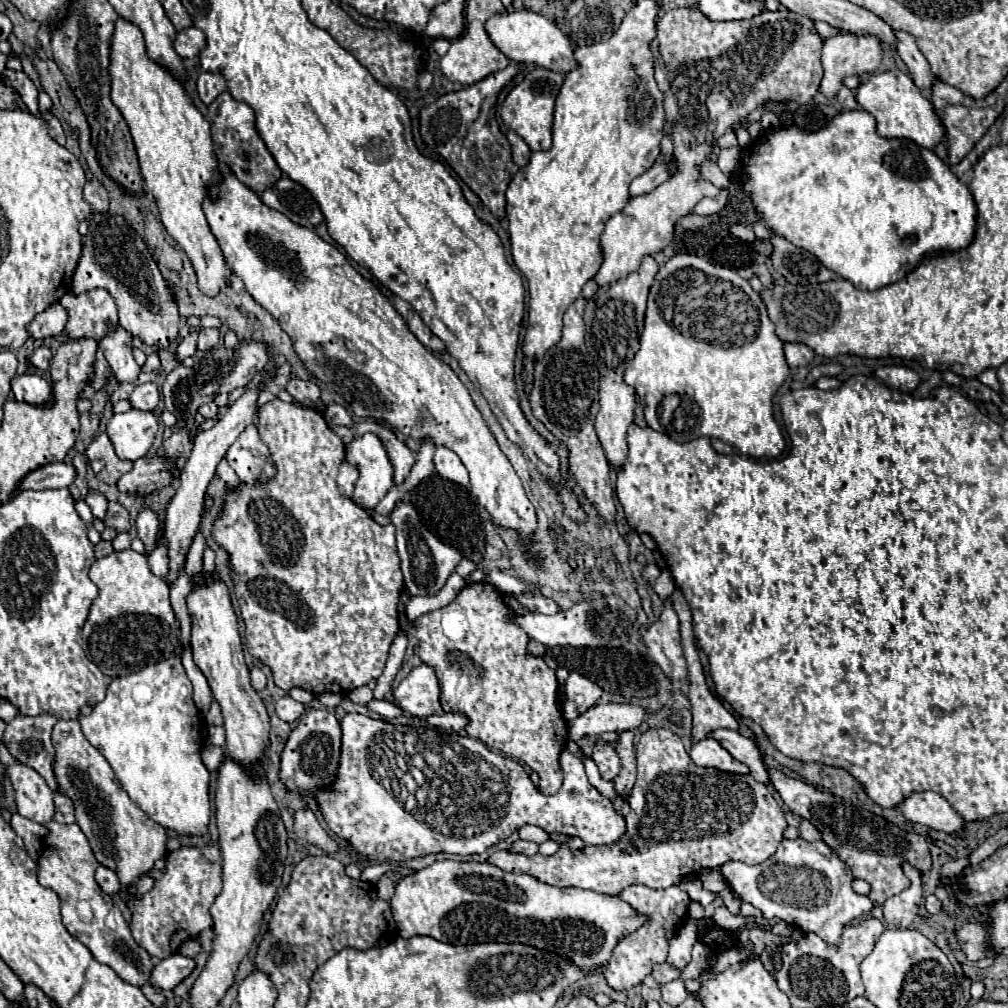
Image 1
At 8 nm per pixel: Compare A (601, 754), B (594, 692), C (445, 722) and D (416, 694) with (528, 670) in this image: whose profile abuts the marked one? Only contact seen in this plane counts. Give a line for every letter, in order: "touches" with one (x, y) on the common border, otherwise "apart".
A: apart
B: touches (563, 713)
C: touches (461, 715)
D: touches (438, 684)

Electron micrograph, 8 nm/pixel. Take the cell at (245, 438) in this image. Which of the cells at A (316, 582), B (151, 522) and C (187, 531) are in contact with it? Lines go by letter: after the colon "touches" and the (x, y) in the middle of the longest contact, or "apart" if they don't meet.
A: touches (271, 459)
B: apart
C: touches (236, 439)

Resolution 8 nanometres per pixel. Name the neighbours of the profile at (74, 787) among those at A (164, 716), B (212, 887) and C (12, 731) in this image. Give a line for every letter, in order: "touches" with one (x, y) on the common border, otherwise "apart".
A: touches (119, 780)
B: touches (136, 887)
C: touches (54, 752)

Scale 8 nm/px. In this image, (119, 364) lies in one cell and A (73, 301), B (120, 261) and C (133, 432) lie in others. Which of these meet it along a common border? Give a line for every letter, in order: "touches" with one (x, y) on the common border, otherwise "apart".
A: touches (108, 331)
B: touches (126, 329)
C: apart

